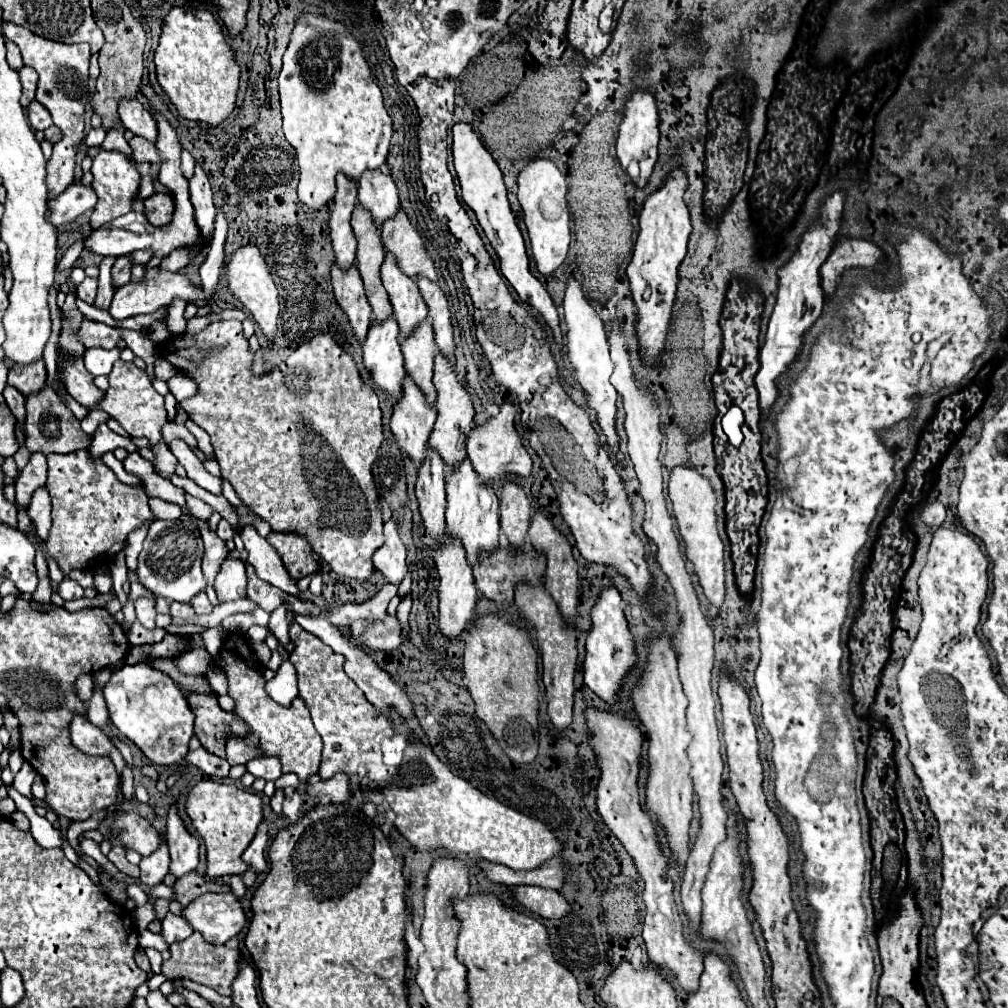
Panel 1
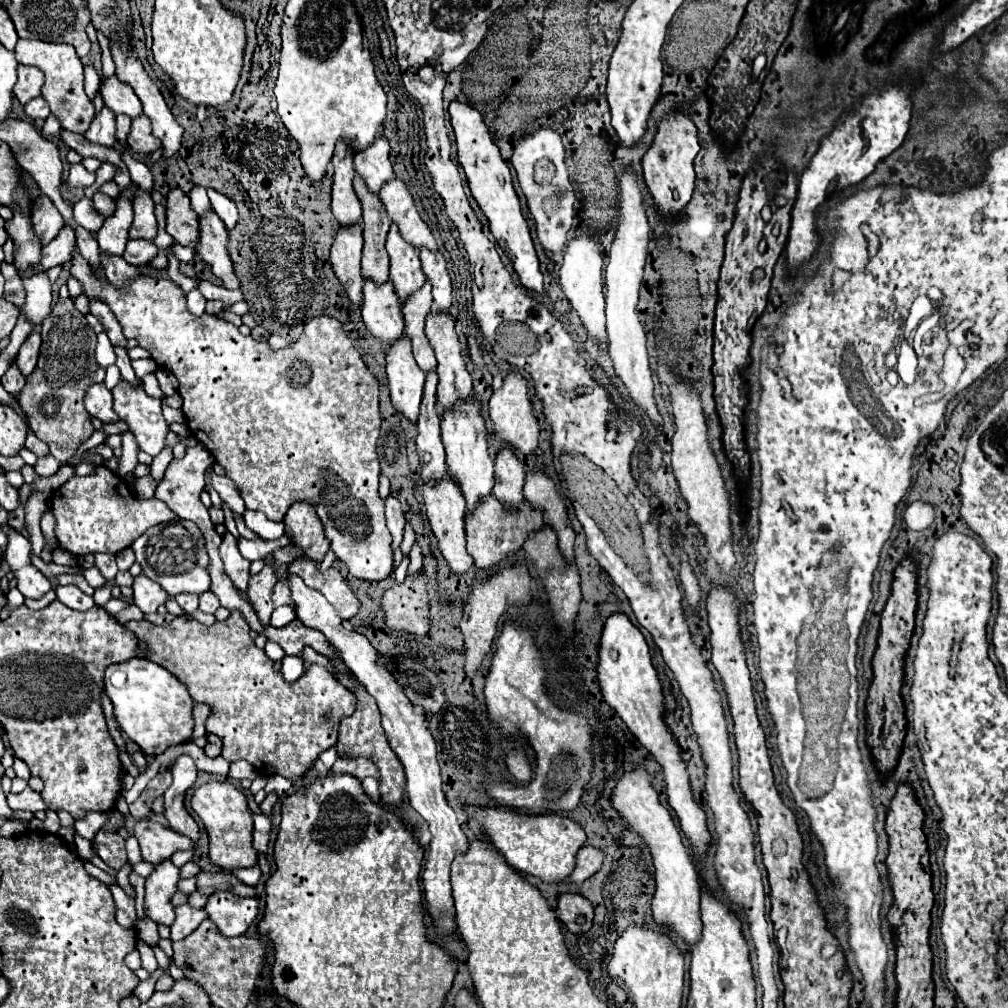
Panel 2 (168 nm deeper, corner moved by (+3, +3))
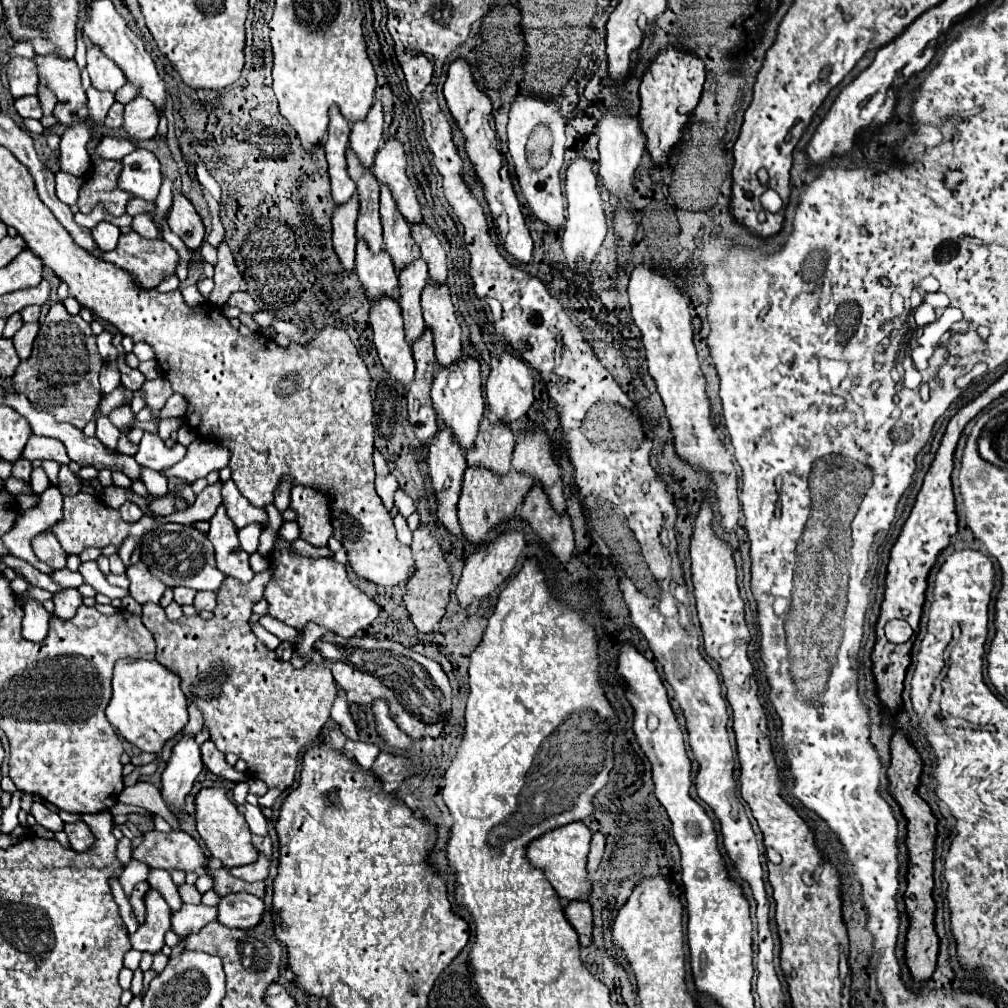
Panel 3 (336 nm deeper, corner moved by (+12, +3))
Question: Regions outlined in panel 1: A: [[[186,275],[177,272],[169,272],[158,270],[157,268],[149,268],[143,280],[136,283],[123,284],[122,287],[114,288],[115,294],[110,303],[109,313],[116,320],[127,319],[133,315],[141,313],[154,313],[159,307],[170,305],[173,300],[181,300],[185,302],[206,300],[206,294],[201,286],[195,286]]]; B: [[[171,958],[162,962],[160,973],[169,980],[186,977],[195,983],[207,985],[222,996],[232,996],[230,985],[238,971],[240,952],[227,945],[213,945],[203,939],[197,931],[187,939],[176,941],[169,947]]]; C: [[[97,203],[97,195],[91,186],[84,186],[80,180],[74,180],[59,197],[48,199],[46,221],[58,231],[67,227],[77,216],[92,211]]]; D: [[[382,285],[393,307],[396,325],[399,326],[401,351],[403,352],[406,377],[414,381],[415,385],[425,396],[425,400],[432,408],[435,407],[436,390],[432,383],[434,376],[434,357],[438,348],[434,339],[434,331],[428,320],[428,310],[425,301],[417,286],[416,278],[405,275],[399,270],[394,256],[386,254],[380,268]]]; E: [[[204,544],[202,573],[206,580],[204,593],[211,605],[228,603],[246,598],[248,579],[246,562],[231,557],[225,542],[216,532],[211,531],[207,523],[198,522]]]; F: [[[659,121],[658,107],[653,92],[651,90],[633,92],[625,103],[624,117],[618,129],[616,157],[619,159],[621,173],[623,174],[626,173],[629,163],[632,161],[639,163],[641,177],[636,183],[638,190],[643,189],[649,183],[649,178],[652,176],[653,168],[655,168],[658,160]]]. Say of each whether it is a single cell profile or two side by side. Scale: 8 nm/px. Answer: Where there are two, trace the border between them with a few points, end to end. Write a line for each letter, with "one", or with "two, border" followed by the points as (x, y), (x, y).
A: one
B: one
C: one
D: two, border (427, 320), (424, 319), (410, 335), (401, 341)
E: two, border (230, 556), (222, 562), (213, 579), (213, 588), (219, 603)
F: one

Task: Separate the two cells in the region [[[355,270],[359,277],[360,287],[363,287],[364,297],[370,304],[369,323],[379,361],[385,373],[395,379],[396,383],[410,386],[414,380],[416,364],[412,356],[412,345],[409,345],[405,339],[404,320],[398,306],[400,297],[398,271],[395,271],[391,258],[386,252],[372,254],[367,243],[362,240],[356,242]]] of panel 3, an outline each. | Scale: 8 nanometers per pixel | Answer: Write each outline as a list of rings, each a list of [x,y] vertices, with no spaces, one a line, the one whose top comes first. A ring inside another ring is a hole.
[[[358,240],[355,270],[370,307],[374,307],[379,300],[384,298],[398,301],[400,297],[398,271],[395,271],[391,258],[386,252],[380,251],[378,255],[372,254],[367,243]]]
[[[379,300],[370,307],[369,323],[372,339],[385,373],[404,386],[414,380],[416,364],[412,356],[412,345],[405,339],[404,320],[398,301]]]

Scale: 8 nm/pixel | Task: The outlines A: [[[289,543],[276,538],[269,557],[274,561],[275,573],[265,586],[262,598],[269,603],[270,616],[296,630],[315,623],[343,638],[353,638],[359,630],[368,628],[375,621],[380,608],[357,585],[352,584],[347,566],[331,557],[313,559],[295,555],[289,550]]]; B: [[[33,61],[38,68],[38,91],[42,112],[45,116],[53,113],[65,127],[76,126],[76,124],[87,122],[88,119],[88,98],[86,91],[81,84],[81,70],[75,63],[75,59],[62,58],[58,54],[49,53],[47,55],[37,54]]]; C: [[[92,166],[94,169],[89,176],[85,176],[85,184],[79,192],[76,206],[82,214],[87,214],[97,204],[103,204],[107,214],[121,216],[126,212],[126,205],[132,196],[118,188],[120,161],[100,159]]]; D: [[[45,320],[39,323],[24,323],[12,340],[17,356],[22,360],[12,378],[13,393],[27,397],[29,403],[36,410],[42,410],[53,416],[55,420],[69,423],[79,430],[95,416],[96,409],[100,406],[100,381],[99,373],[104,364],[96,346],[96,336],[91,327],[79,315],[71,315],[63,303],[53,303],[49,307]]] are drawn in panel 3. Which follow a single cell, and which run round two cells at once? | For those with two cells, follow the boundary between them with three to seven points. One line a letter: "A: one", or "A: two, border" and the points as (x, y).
A: one
B: two, border (39, 92), (42, 89), (47, 89), (55, 97), (52, 112)
C: one
D: two, border (40, 324), (33, 340), (31, 351), (22, 360)

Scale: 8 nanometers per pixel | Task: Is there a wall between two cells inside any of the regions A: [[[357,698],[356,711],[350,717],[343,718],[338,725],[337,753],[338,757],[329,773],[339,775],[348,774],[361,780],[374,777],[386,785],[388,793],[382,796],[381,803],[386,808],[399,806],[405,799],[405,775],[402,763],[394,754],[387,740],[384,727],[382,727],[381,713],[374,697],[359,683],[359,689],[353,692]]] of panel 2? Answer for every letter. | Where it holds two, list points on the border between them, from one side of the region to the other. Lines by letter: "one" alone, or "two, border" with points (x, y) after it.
A: two, border (338, 755), (346, 754), (368, 757), (375, 764), (379, 772), (379, 779)

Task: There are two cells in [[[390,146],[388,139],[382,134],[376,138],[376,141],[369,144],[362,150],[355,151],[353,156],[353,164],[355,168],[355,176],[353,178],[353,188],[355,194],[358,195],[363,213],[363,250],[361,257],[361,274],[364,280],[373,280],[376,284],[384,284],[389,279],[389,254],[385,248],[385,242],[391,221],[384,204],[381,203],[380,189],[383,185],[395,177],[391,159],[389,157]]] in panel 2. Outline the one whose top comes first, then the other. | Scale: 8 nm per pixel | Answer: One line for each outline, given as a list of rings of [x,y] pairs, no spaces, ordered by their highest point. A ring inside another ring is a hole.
[[[383,134],[366,148],[354,153],[355,173],[361,176],[373,195],[379,195],[383,185],[395,177],[389,153],[388,139]]]
[[[357,174],[353,178],[353,188],[363,209],[361,274],[364,280],[371,279],[376,284],[384,284],[389,279],[389,254],[385,242],[391,221],[380,195],[369,192],[368,185]]]

